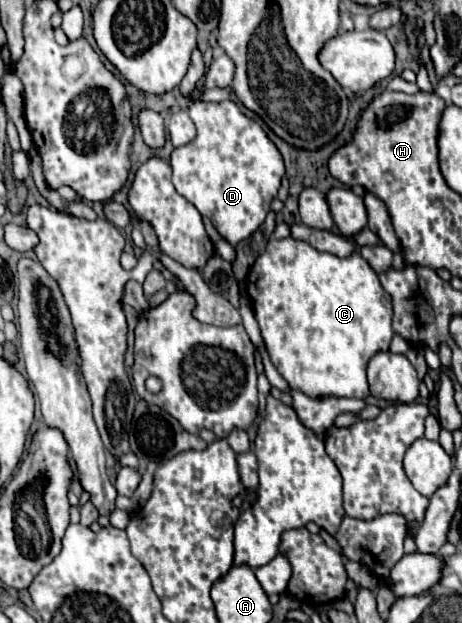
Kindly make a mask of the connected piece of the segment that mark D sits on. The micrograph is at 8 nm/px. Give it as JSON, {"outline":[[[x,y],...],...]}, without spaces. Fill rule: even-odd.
{"outline":[[[195,100],[189,106],[189,116],[197,128],[197,138],[173,150],[173,186],[201,216],[213,222],[223,240],[237,246],[263,224],[269,204],[277,196],[281,178],[285,176],[281,152],[265,130],[245,116],[233,100]]]}

